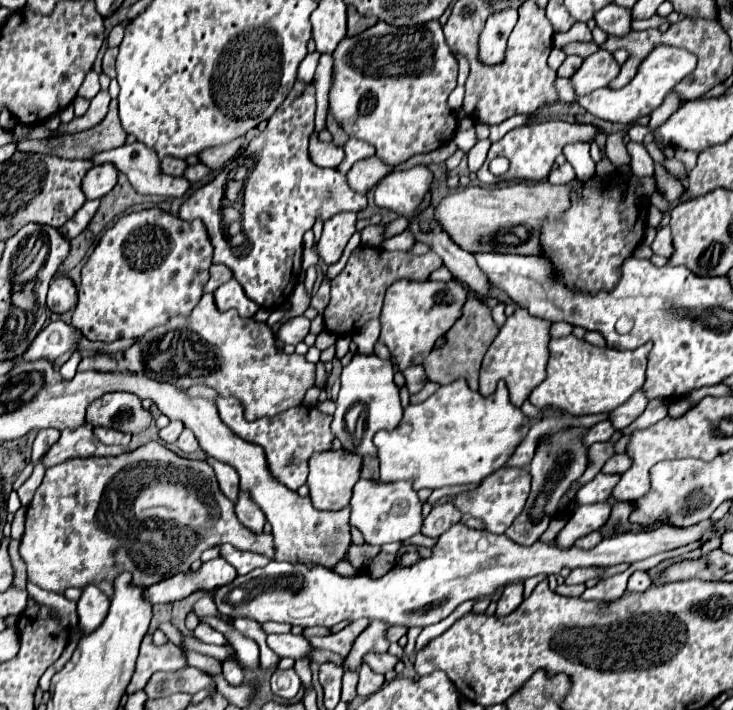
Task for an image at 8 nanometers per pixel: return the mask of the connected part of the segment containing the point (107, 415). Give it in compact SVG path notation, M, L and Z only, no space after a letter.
M111 392L89 404L87 422L135 434L147 428L153 420L151 414L141 408L141 400L137 396L129 392Z

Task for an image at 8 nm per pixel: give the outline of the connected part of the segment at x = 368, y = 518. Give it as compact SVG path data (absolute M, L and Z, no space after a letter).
M359 480L353 488L353 498L349 502L351 520L349 526L357 528L363 534L363 540L373 546L383 546L387 542L401 542L411 538L421 530L421 500L412 488L412 481L399 481L393 484Z

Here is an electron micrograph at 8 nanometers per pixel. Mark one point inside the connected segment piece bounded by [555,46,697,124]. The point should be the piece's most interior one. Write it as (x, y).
(665, 66)

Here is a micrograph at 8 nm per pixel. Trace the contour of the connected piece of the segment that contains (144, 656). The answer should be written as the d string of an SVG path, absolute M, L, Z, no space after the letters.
M147 634L141 642L141 652L137 658L137 670L127 686L127 694L133 694L137 690L143 690L145 684L149 682L149 678L157 672L157 670L165 670L165 672L175 672L185 668L185 654L171 642L155 646L151 640L151 634Z

